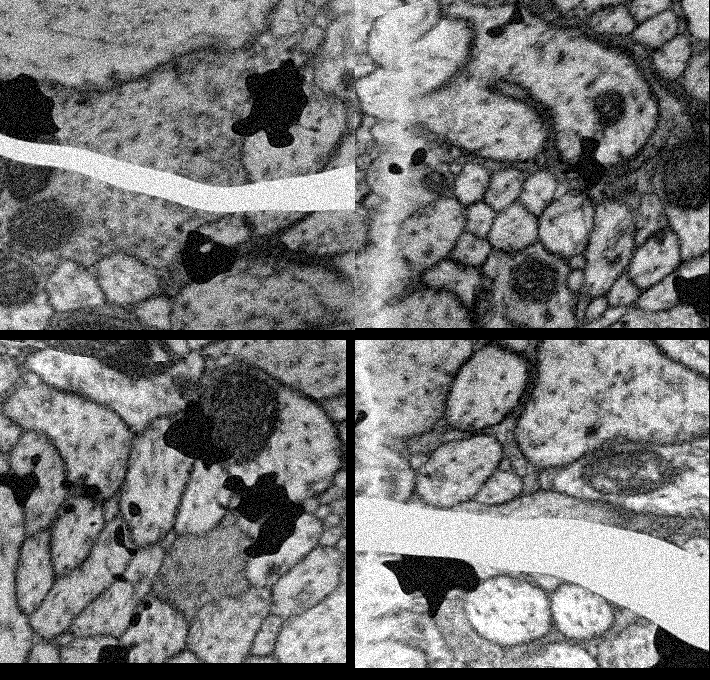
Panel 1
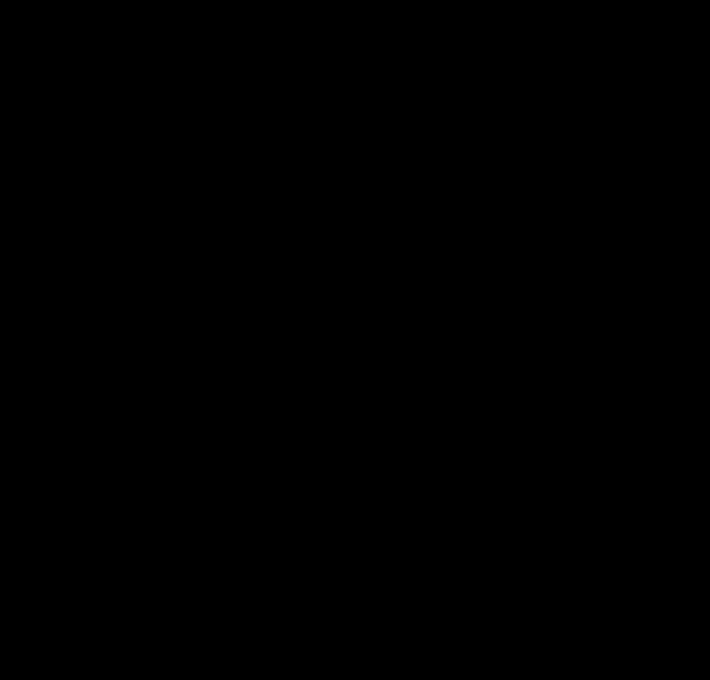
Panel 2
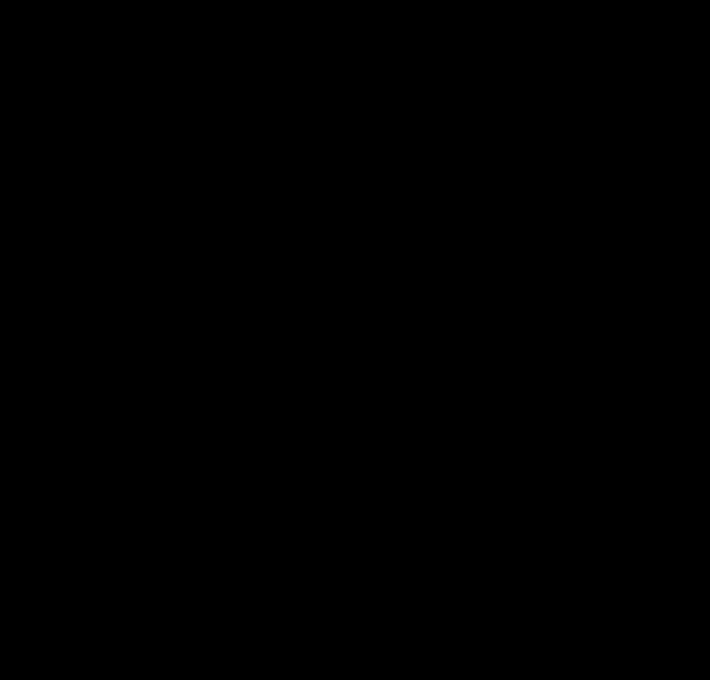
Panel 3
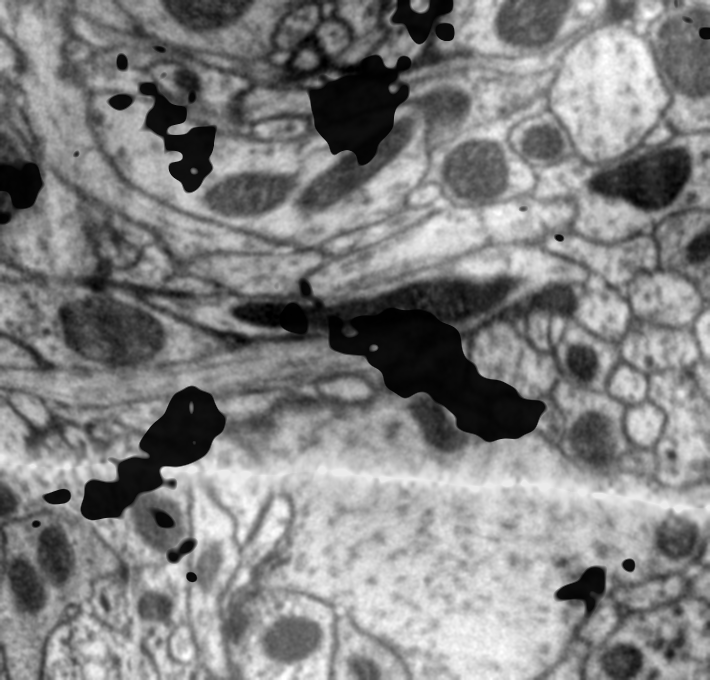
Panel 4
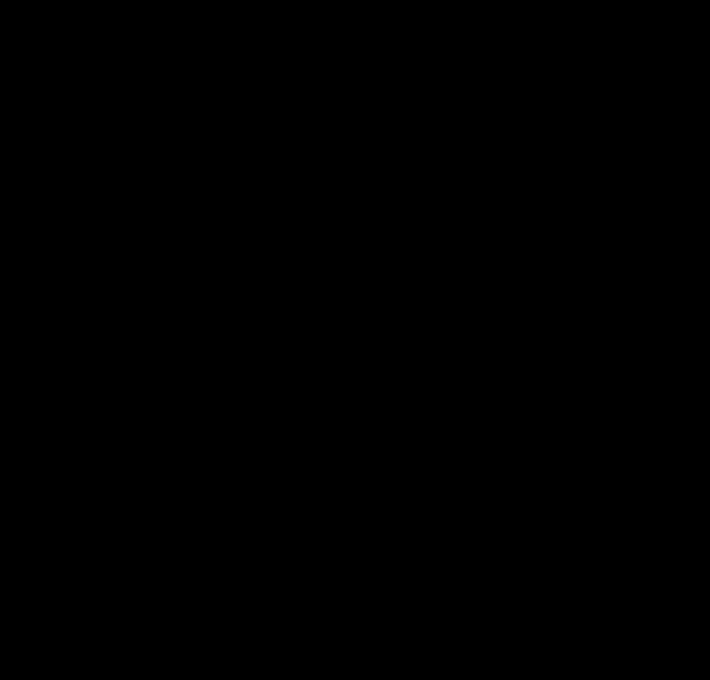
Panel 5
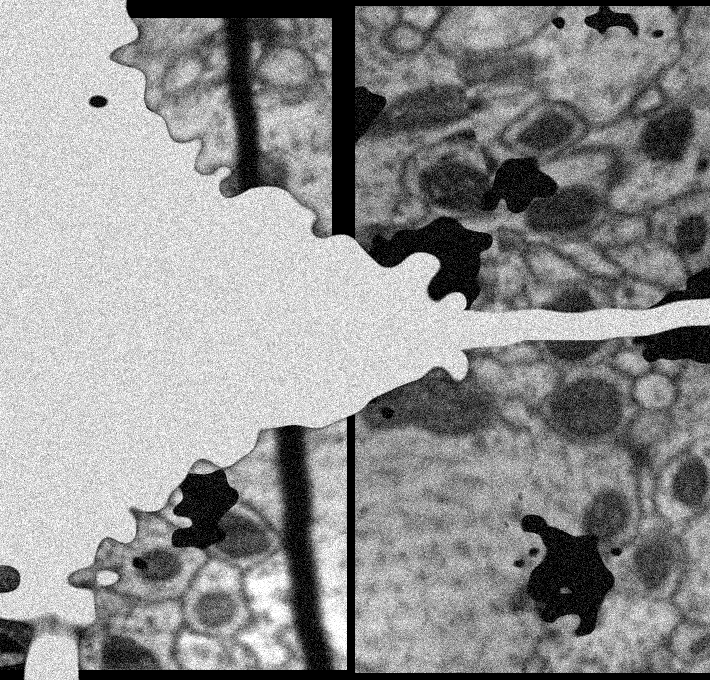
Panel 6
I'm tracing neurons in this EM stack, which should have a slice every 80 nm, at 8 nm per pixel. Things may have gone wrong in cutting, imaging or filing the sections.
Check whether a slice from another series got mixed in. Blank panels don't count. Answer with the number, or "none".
1

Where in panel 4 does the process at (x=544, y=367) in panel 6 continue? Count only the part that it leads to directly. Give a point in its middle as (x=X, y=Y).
(x=547, y=417)

